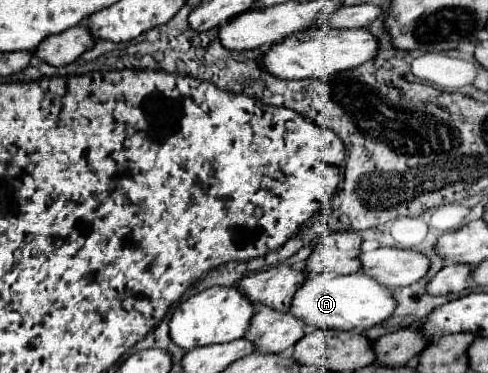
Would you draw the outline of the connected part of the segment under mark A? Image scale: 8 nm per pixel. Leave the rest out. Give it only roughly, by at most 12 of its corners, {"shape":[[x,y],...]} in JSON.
{"shape":[[363,272],[309,276],[289,314],[311,328],[357,330],[395,310]]}

